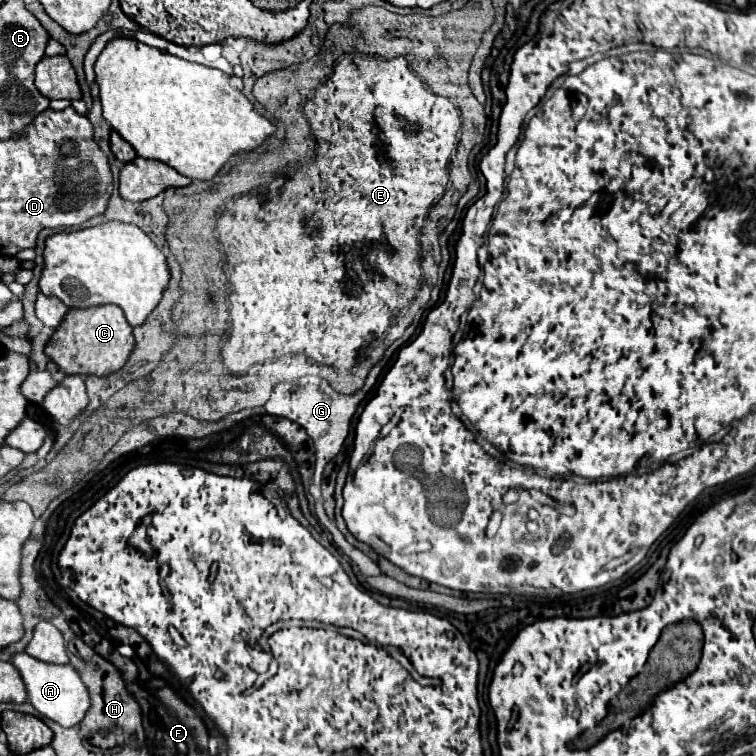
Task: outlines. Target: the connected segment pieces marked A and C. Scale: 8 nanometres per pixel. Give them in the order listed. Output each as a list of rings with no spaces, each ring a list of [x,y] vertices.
[[[21,652],[15,654],[13,660],[15,668],[21,672],[23,682],[27,686],[27,694],[29,694],[29,702],[35,706],[35,710],[43,716],[49,718],[65,728],[73,728],[77,724],[81,724],[81,720],[85,718],[89,706],[91,706],[91,698],[89,698],[89,690],[83,684],[79,672],[67,664],[67,666],[53,666],[41,660],[35,660],[33,656]]]
[[[97,306],[87,310],[73,310],[73,316],[49,340],[45,352],[59,366],[63,374],[79,376],[109,376],[125,366],[135,350],[133,328],[117,306]]]

